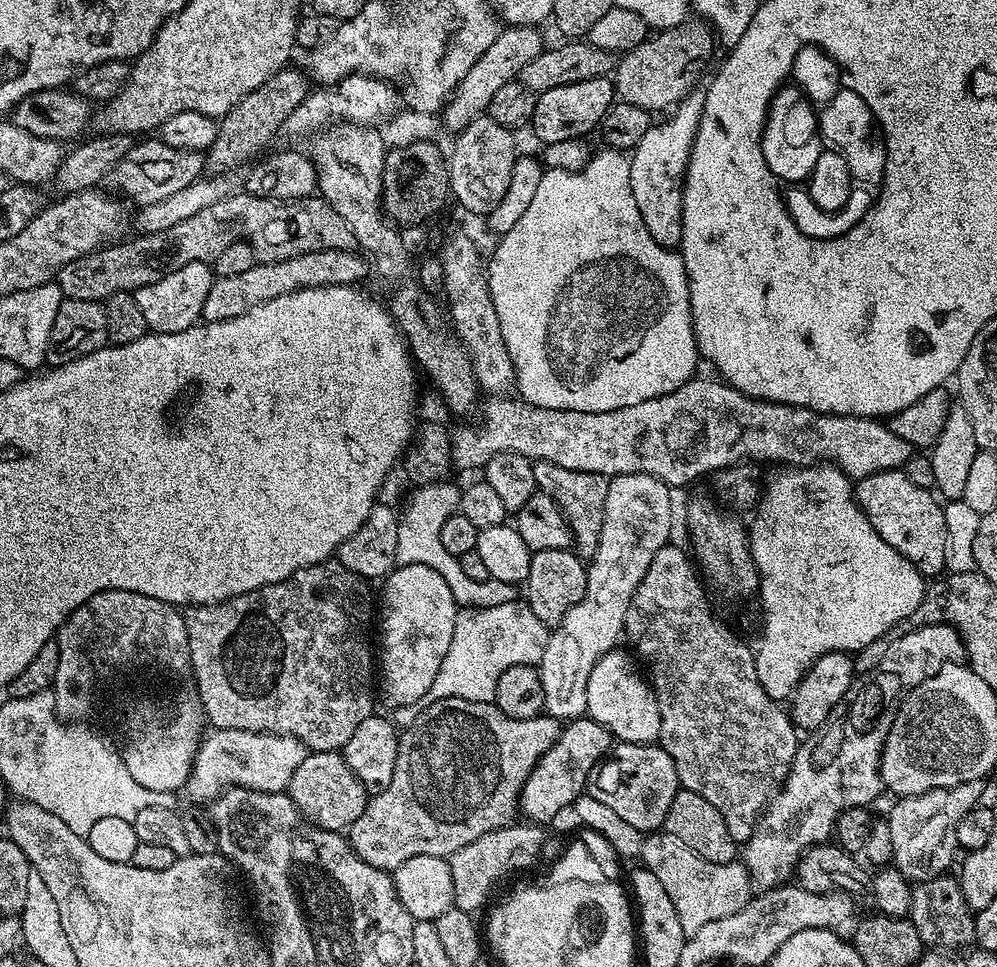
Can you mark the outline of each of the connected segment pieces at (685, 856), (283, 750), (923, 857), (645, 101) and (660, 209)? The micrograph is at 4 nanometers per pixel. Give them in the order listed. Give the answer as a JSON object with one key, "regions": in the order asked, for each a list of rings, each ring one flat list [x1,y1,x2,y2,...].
{"regions":[[[648,834,644,836,639,855,643,867,649,868,662,882,666,894,672,896,674,910,678,914,678,922,682,922,685,937,690,937,706,922,718,922,718,918,726,918,730,914,738,914,742,906,746,906,754,892,754,885,749,877,748,869,743,863,715,864,706,862,682,838,674,838,667,834]],[[217,728,201,739,200,749,192,760,192,769,184,783,182,795,193,805,204,806,230,788,249,788,259,792,285,791,294,778,294,770,302,766,306,749,292,736,274,736,270,732,247,732]],[[981,781,966,782,953,788,935,788,917,796,906,796,895,801,892,813,886,817,893,839,891,863,909,882,938,878,949,871,952,859,958,853,956,827,962,814,977,807]],[[692,19,649,35,647,40,619,57,614,69,614,92,623,103,642,106,656,114,667,104,676,106,683,101,680,99,695,86,696,79,712,60,712,51,718,47,713,29,703,19]],[[700,108,675,109,676,116,665,124,657,123,646,134,630,156,630,190,638,202,638,214,658,246,679,249,682,238,682,202,684,201,684,172,692,153,692,143,700,125]]]}

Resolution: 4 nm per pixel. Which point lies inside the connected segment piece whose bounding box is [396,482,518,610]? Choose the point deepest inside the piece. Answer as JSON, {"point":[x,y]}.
{"point":[419,534]}

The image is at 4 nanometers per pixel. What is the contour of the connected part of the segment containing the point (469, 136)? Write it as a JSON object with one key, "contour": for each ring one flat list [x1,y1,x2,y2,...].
{"contour":[[487,114,479,116,455,137,456,146,448,160,451,195,468,212,480,218,494,211,510,186,510,174,518,155,513,129,498,126]]}

